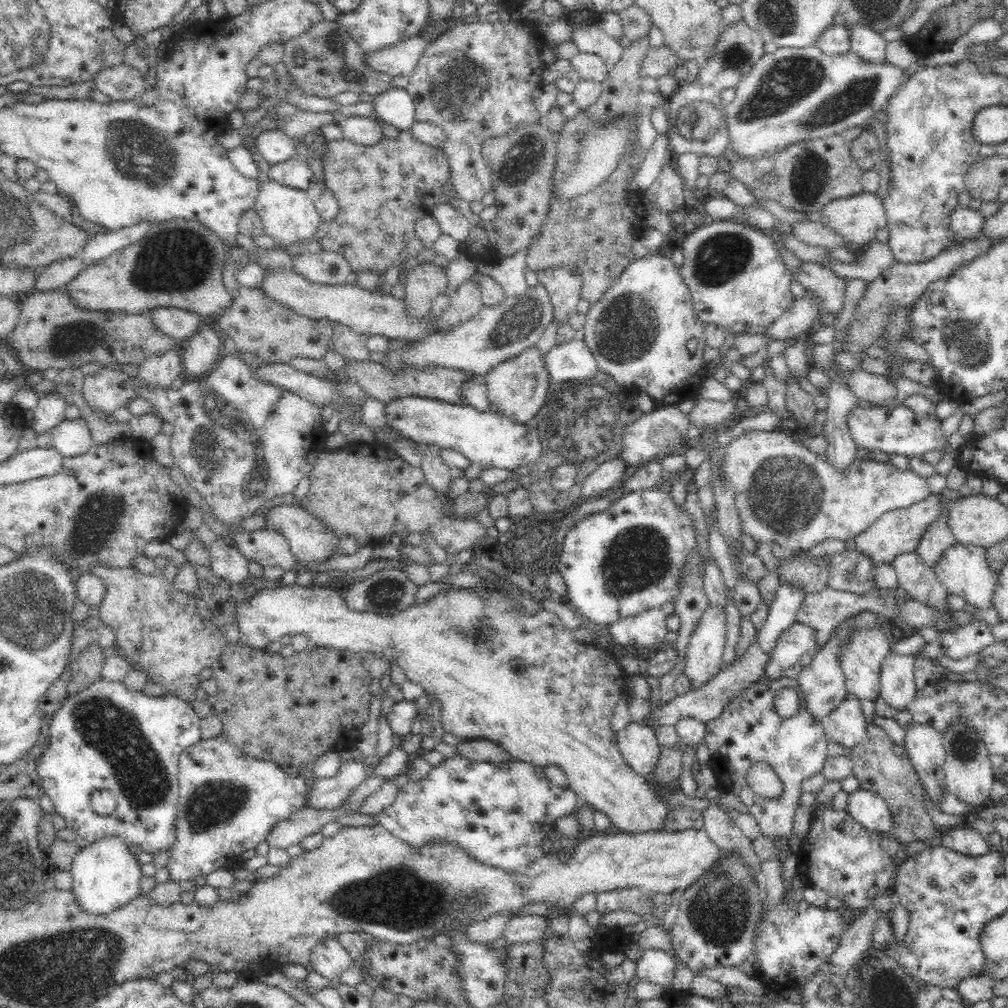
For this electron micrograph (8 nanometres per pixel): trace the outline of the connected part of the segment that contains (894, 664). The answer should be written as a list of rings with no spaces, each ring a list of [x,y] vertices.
[[[891,652],[882,664],[880,696],[896,710],[905,709],[917,693],[914,673],[916,662],[916,654],[904,656]]]

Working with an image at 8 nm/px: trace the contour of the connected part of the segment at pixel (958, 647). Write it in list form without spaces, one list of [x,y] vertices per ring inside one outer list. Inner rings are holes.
[[[972,622],[955,632],[942,633],[939,636],[942,655],[948,659],[960,660],[980,652],[986,646],[993,646],[996,638],[992,635],[992,628],[984,622]]]

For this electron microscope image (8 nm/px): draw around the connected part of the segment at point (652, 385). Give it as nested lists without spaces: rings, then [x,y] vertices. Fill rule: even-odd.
[[[655,252],[626,266],[624,273],[614,280],[604,296],[592,304],[586,314],[583,330],[584,341],[592,351],[600,371],[608,373],[619,385],[636,386],[639,392],[646,392],[656,405],[664,406],[679,405],[699,397],[699,386],[706,377],[703,354],[707,346],[703,325],[694,311],[690,287],[684,281],[681,270],[668,256]],[[689,338],[698,340],[694,354],[686,349]]]

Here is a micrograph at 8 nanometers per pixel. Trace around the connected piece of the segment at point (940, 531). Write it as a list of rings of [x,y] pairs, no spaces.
[[[940,518],[936,522],[932,522],[932,526],[922,534],[920,543],[915,550],[926,564],[934,567],[934,564],[940,562],[940,558],[948,548],[956,546],[956,537],[950,529],[950,525],[946,522],[946,519]]]

